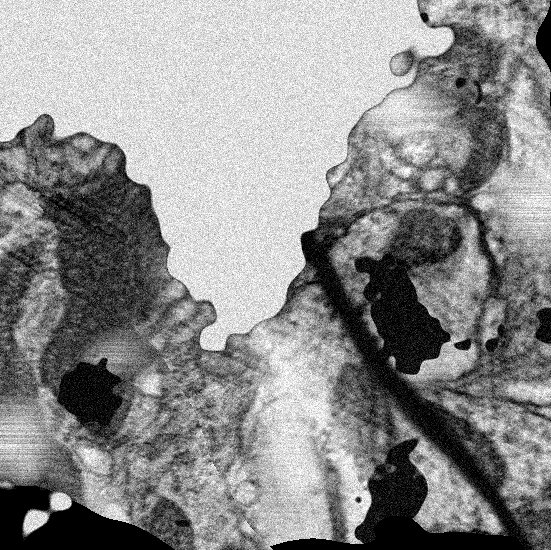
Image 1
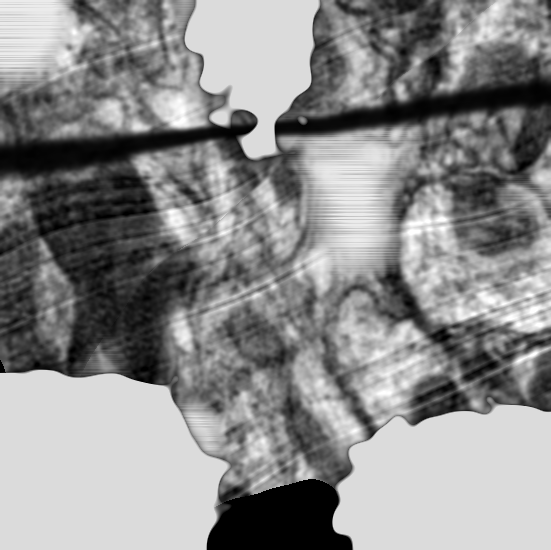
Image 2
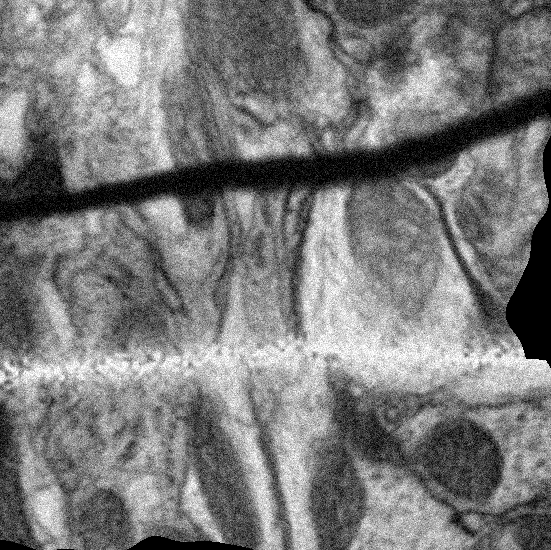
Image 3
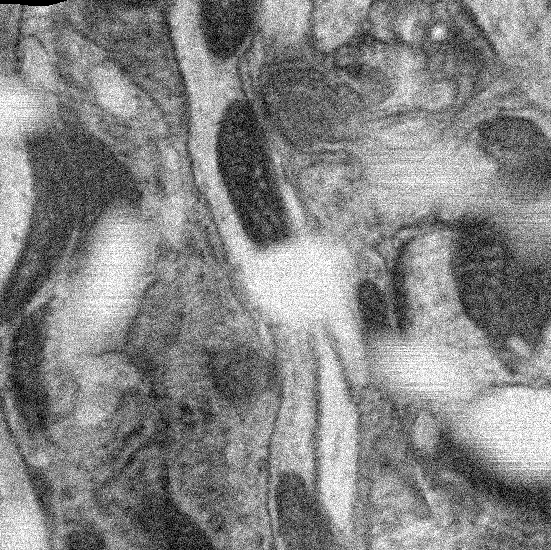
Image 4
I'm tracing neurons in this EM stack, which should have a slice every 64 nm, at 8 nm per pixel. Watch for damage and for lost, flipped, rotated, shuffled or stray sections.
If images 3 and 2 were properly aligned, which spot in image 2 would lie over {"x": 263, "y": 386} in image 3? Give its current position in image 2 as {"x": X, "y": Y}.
{"x": 345, "y": 359}

